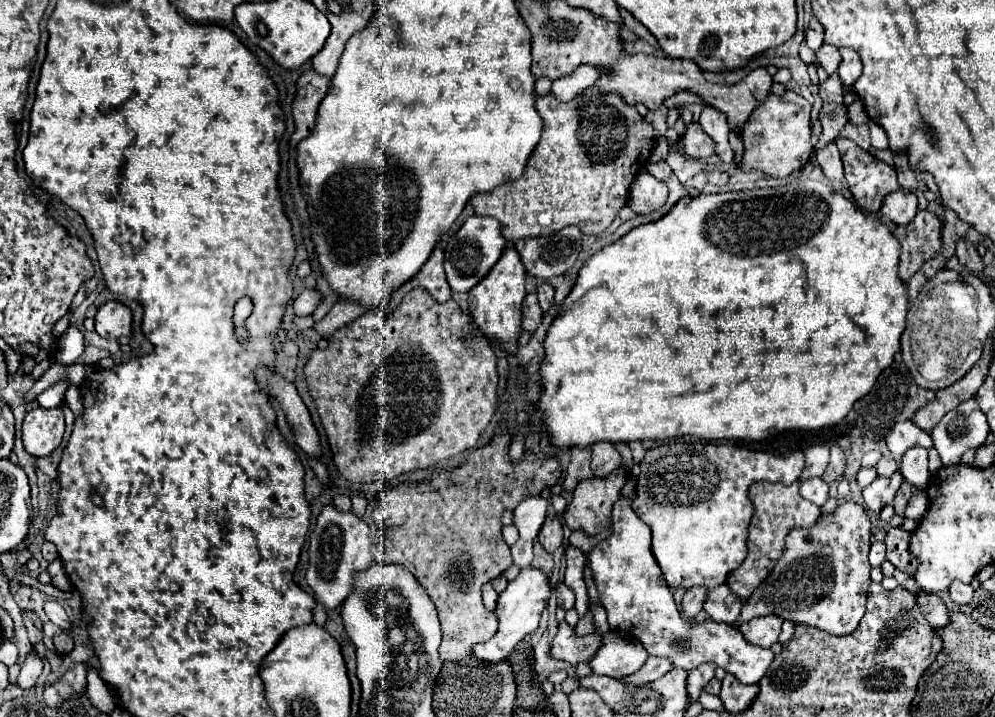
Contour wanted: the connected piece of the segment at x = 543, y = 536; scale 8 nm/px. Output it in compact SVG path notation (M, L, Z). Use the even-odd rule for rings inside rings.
M558 517L546 519L546 523L542 525L542 529L538 533L538 541L548 553L554 553L562 545L562 525L560 525Z

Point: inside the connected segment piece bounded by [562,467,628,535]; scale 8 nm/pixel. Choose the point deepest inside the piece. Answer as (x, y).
(589, 511)

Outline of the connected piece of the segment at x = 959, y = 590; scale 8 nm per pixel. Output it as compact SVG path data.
M960 581L952 583L948 591L950 591L952 601L958 603L958 605L966 605L966 603L970 603L970 601L972 601L972 595L974 595L974 589L972 589L970 585L966 585L966 583L960 583Z

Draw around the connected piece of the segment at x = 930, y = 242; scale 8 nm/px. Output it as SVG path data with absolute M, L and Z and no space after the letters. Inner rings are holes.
M922 209L918 211L916 219L908 225L898 225L892 235L900 241L902 253L898 263L898 275L904 283L910 281L920 267L934 259L942 245L942 221L936 213Z

